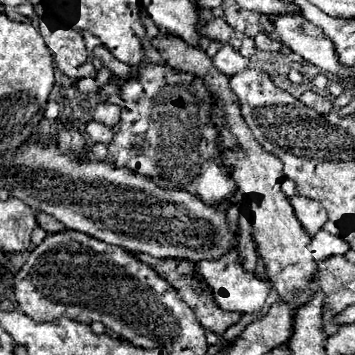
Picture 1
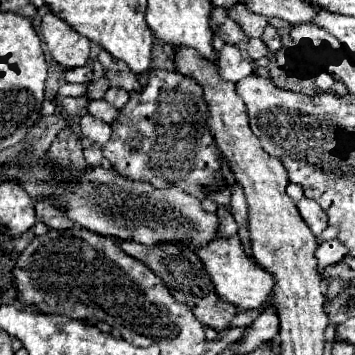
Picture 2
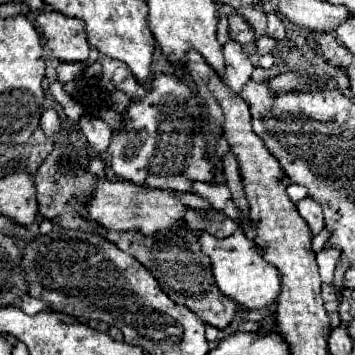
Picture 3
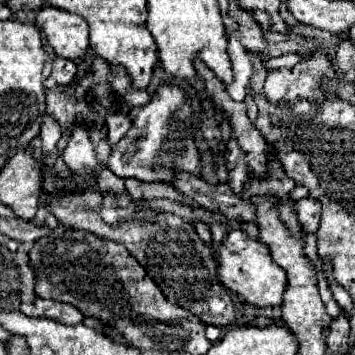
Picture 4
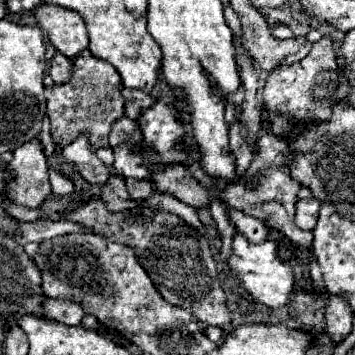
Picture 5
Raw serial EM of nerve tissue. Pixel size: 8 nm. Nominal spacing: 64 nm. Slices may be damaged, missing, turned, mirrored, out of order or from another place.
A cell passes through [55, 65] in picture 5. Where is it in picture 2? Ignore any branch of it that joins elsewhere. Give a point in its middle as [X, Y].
[79, 75]

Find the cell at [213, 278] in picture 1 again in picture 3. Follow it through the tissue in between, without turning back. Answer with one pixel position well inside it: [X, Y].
[238, 265]

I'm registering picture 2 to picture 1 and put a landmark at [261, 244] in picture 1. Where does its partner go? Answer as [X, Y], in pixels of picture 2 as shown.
[257, 240]

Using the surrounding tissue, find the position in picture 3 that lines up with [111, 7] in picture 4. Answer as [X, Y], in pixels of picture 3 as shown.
[111, 7]

